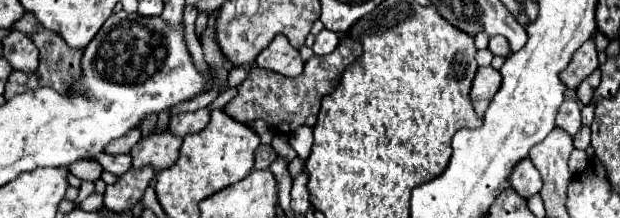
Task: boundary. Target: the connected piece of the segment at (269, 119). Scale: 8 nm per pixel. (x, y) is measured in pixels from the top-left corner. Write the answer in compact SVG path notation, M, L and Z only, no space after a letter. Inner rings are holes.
M342 37L334 53L322 57L310 57L304 65L304 73L300 77L284 77L274 71L266 71L260 67L252 67L248 79L238 85L238 95L224 107L226 115L234 117L240 123L248 123L254 119L264 119L270 127L280 133L292 133L302 125L314 127L316 115L320 111L320 101L340 83L340 75L348 67L346 59L358 59L362 55L362 45L350 37Z

